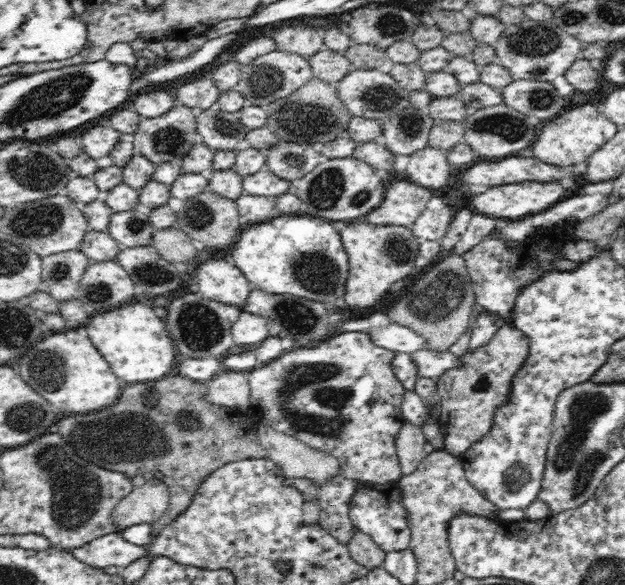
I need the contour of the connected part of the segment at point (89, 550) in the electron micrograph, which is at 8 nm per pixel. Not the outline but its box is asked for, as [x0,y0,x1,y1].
[70,532,150,568]

